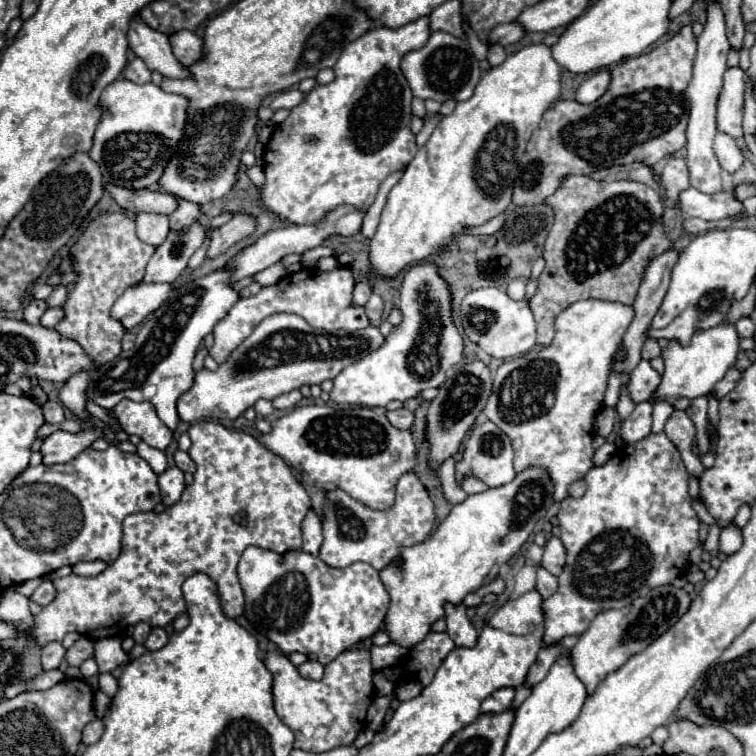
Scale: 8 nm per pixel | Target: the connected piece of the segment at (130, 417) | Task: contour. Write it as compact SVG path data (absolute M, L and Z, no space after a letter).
M123 399L111 411L117 415L121 429L125 429L131 435L139 435L147 445L155 449L165 449L171 443L173 431L157 417L153 403L149 401L135 403Z

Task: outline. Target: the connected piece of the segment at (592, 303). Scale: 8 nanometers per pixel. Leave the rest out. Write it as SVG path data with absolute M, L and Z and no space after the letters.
M601 299L577 301L555 319L555 339L551 345L511 359L495 373L493 393L483 409L483 415L511 437L515 449L515 471L523 471L533 465L541 465L549 471L555 485L555 501L563 501L567 497L567 487L573 481L583 479L593 467L593 419L603 405L609 377L607 363L611 365L631 319L631 305Z

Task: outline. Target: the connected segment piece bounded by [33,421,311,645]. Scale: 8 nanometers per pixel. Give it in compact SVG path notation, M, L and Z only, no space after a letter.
M199 421L199 423L193 423L187 433L189 433L189 437L191 437L191 447L189 447L187 453L189 453L189 457L195 461L197 469L195 469L195 473L193 473L193 483L185 487L181 501L179 501L177 505L173 505L173 507L167 507L167 509L165 509L163 513L159 513L159 515L157 515L157 513L135 513L135 515L129 515L129 517L123 521L123 547L121 547L121 553L119 553L119 557L117 557L113 563L109 563L107 569L101 571L99 575L95 575L95 577L81 577L81 575L71 573L71 575L67 575L67 577L57 577L57 579L53 581L53 585L55 585L55 599L53 599L47 607L43 607L43 611L41 611L39 615L35 615L33 635L37 637L37 643L39 643L39 645L47 645L47 643L51 643L51 641L61 641L69 631L77 631L77 633L81 633L81 635L85 635L85 637L89 637L89 639L113 637L113 635L117 635L117 625L121 625L121 623L135 625L135 623L139 623L139 621L145 621L145 623L149 623L151 627L165 627L165 625L173 623L173 619L175 619L179 613L185 613L185 601L183 601L183 595L181 595L181 585L183 585L183 581L185 581L189 575L199 573L199 571L201 571L201 573L207 573L207 575L217 583L223 611L225 611L229 617L235 619L235 617L243 615L243 611L245 611L245 595L243 595L243 589L241 589L241 585L239 585L239 581L237 581L237 561L239 561L239 555L243 553L243 549L249 547L249 545L255 545L255 547L261 547L261 549L267 549L267 551L275 551L275 553L287 553L287 551L297 551L297 549L301 549L301 521L305 519L307 511L311 509L311 499L309 499L305 487L303 487L303 485L295 479L295 475L291 473L289 465L287 465L281 457L269 453L253 435L249 435L249 433L233 433L233 431L225 429L225 427L223 427L221 423L217 423L217 421Z

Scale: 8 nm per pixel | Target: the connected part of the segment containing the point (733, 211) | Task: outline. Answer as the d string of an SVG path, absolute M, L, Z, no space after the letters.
M693 187L681 191L679 207L685 215L701 217L701 219L727 219L727 217L737 219L745 211L743 203L737 201L737 197L733 197L733 191L707 195Z

